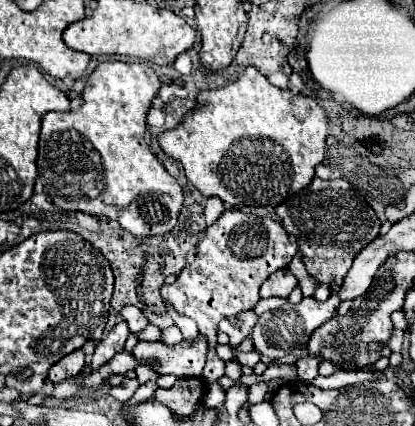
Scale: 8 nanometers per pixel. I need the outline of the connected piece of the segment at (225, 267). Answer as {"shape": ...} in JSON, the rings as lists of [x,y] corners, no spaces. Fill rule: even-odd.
{"shape":[[[227,209],[221,217],[209,225],[197,245],[195,261],[185,265],[177,275],[177,281],[161,287],[163,303],[171,305],[179,315],[187,315],[197,321],[201,335],[207,339],[207,363],[201,375],[206,386],[225,375],[225,363],[217,357],[217,325],[227,315],[239,315],[255,307],[261,283],[281,267],[287,267],[297,255],[293,245],[279,221],[271,217],[259,217],[239,209]]]}

